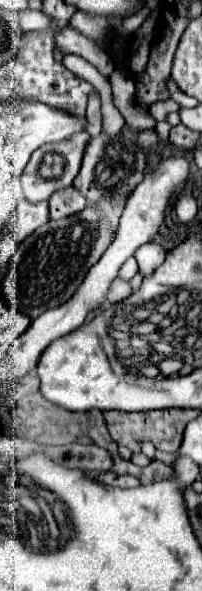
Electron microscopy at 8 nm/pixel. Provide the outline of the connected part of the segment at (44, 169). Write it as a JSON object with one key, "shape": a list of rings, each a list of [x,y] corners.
{"shape":[[[82,132],[82,134],[72,136],[70,140],[64,140],[64,142],[58,142],[58,144],[46,144],[46,146],[38,148],[32,154],[32,158],[30,158],[30,162],[28,162],[28,166],[24,168],[24,174],[22,174],[22,188],[24,188],[26,200],[30,200],[30,202],[48,200],[56,190],[72,186],[72,180],[76,178],[76,174],[80,170],[82,154],[84,154],[88,140],[90,140],[90,134]]]}

